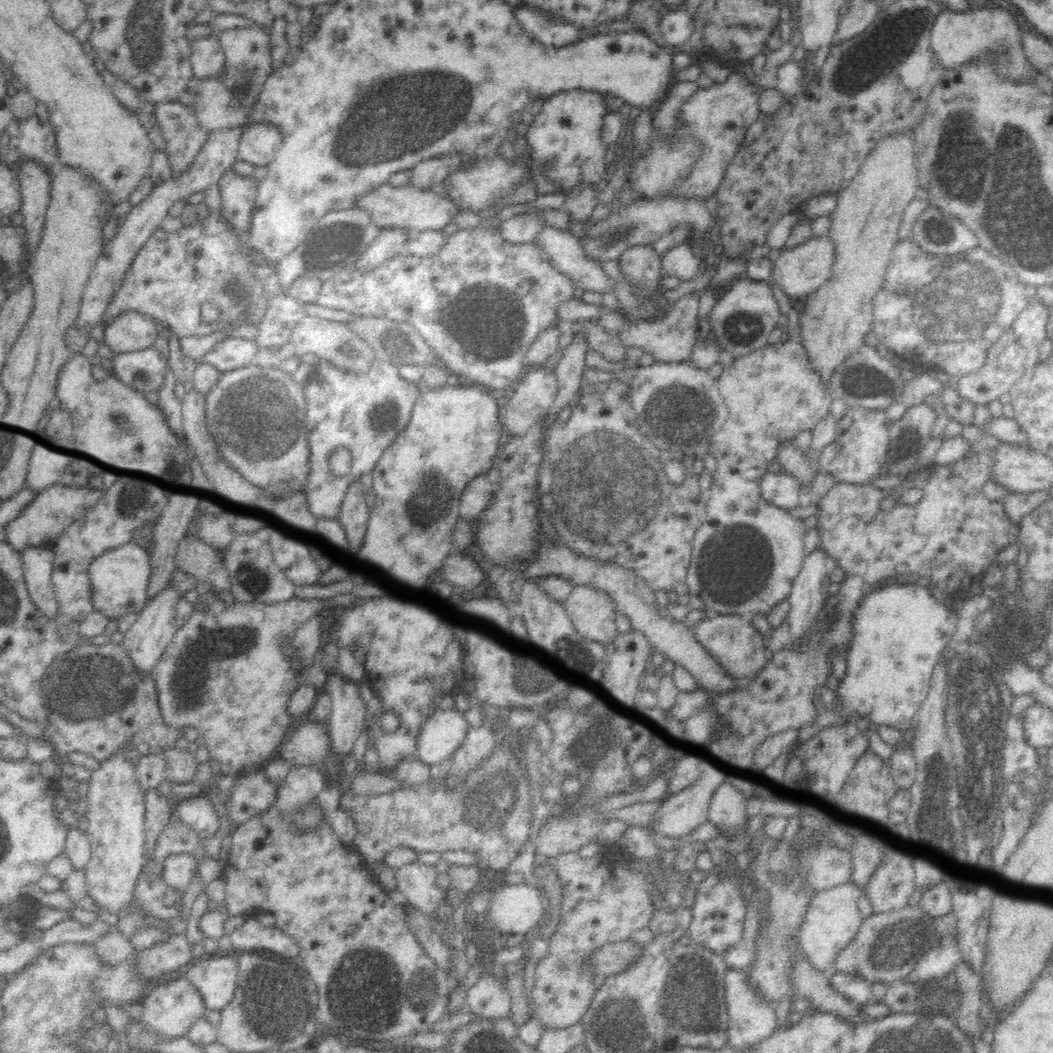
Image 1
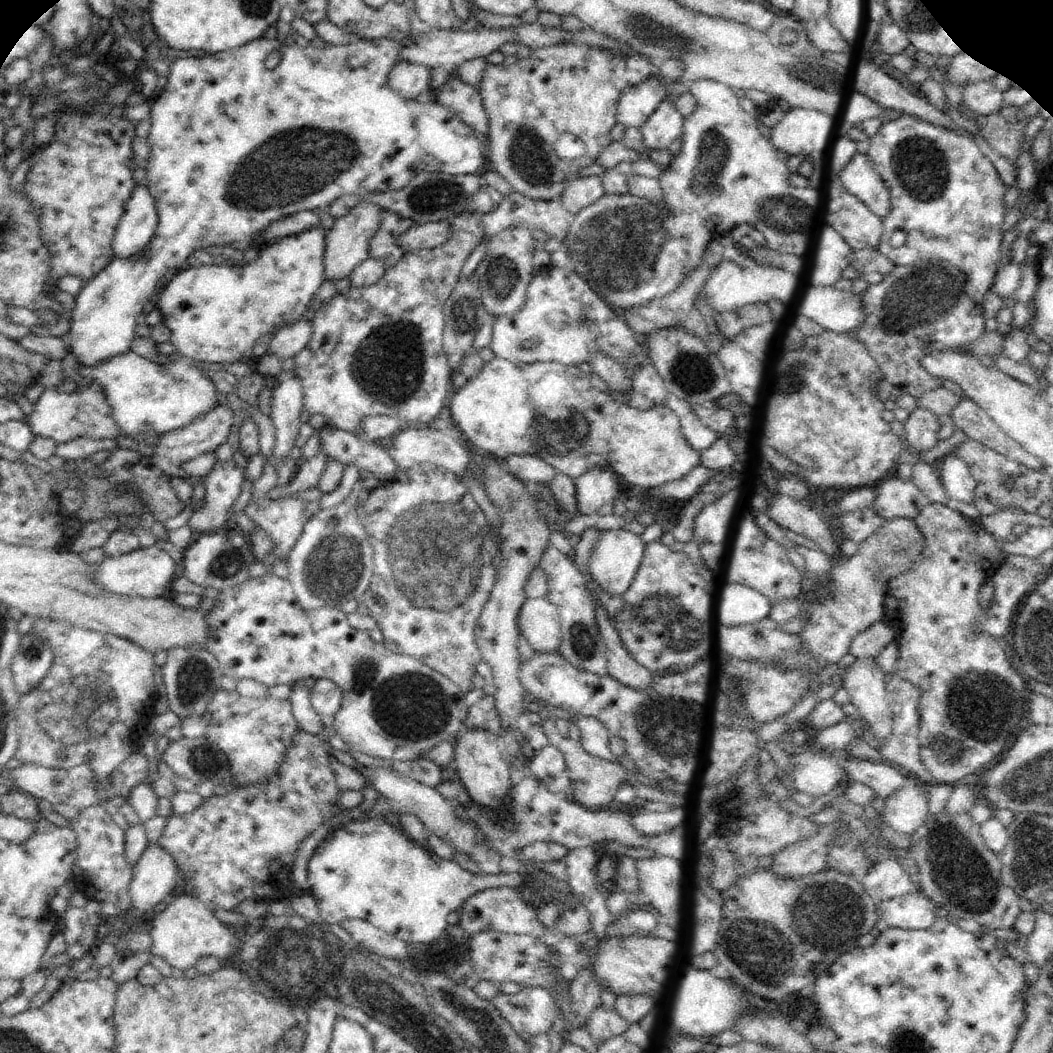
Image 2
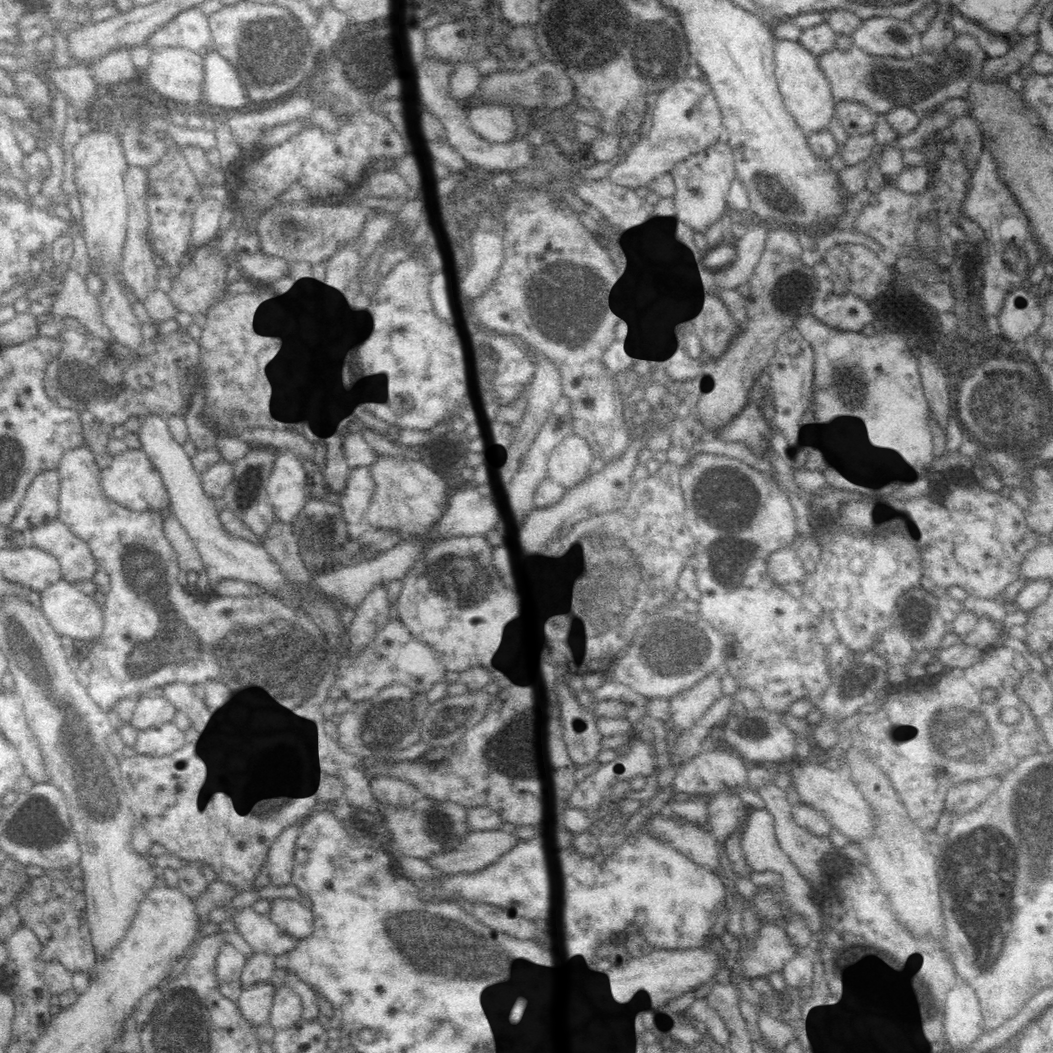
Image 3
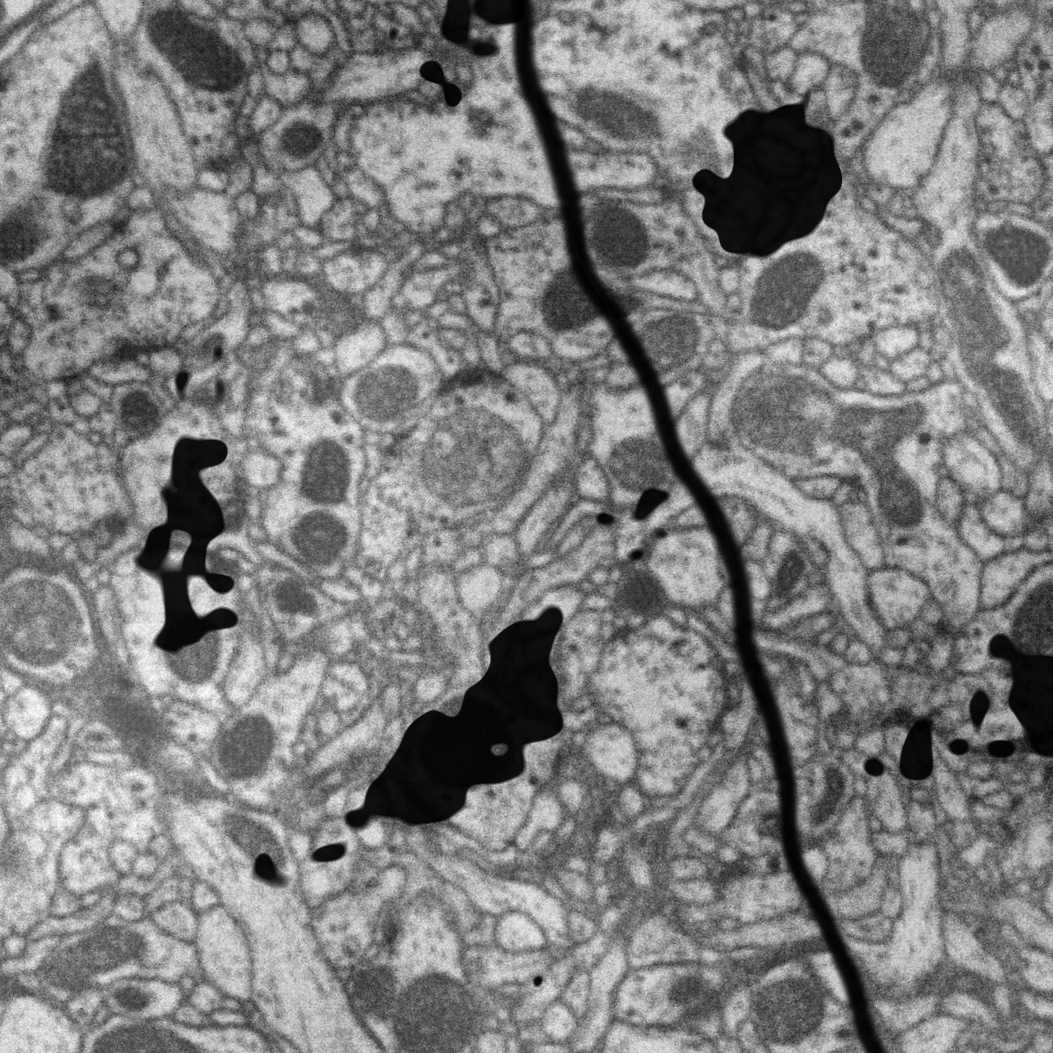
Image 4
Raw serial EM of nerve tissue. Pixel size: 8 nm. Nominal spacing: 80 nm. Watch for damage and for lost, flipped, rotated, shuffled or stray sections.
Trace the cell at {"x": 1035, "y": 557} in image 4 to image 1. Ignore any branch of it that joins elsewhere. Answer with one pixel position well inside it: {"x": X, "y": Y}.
{"x": 36, "y": 562}

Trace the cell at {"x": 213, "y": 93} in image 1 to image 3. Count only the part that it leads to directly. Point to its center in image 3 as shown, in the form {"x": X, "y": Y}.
{"x": 286, "y": 1009}

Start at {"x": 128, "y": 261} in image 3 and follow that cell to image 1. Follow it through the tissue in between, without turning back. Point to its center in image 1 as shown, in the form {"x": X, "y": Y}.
{"x": 158, "y": 811}

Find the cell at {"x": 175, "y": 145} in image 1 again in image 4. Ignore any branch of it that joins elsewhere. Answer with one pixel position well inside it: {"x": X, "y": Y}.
{"x": 840, "y": 87}

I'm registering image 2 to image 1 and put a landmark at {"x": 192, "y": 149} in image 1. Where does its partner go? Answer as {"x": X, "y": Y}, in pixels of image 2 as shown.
{"x": 453, "y": 27}

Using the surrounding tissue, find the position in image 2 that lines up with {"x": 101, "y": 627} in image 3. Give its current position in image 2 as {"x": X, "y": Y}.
{"x": 767, "y": 144}

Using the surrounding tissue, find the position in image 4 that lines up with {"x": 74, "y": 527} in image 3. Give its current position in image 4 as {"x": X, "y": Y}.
{"x": 971, "y": 554}

